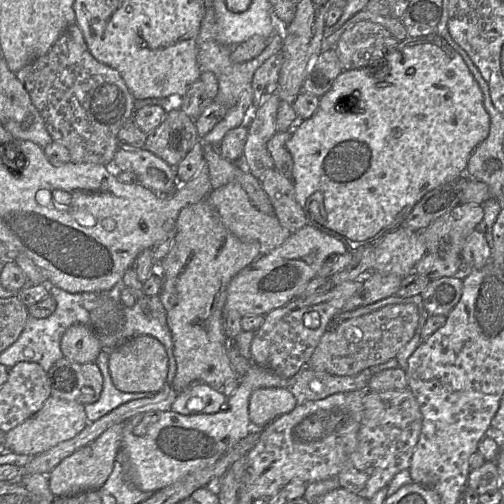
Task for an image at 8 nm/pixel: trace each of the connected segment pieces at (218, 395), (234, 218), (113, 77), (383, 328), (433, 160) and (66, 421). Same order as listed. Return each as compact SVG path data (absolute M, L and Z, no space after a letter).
M195 383L178 393L170 410L181 415L213 414L227 402L223 391L215 390L205 383Z
M230 182L212 190L206 199L216 209L227 230L243 241L259 243L261 255L270 253L282 245L291 235L291 232L280 224L275 214L265 214L256 209L247 192L237 182Z
M77 23L69 26L45 55L24 66L16 76L40 112L53 140L69 150L71 162L112 166L119 149L118 133L136 112L135 98L116 69L94 58Z
M413 303L386 306L375 312L348 319L330 327L321 337L306 367L336 376L352 376L370 367L396 358L412 339L419 322L418 307Z
M436 31L427 36L423 36L423 37L409 37L408 36L403 41L400 41L397 45L392 46L391 48L387 48L385 53L383 54L379 53L378 57L370 59L370 62L367 64L367 66L363 68L342 71L338 75L338 77L335 79L331 89L320 97L319 106L316 112L309 119L299 120L299 122L292 129L291 137L286 143L287 149L290 152L292 159L293 159L293 172L292 172L291 181L295 189L296 200L299 203L299 205L302 207L305 213L305 216L307 219L307 225L311 225L319 229L320 231L341 240L344 243L344 245L346 246L346 248L349 250L349 252L357 252L357 251L362 250L363 248L375 247L378 243L380 243L383 240L383 238L386 235L388 235L390 232L398 229L399 227L403 225L405 219L407 218L409 213L412 211L414 206L429 191L437 188L438 186L462 174L467 173L467 165L468 165L468 161L472 153L477 148L477 146L480 143L482 143L489 135L490 121L491 121L490 116L484 107L483 93L481 91L479 84L477 83L473 74L470 72L469 68L465 64L463 58L447 43L447 41L444 38L438 35Z
M50 396L35 415L5 433L4 446L6 451L19 455L37 456L64 441L74 438L87 425L88 420L83 404Z

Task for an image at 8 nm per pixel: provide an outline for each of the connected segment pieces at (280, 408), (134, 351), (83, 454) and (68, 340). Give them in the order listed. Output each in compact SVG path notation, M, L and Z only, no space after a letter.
M285 387L259 388L251 394L249 418L252 425L262 429L295 407L296 399Z
M150 335L135 336L110 351L109 371L114 386L125 393L157 393L164 389L168 355L164 345Z
M125 424L113 425L93 443L63 459L48 475L52 494L60 498L101 489L113 470L121 448L124 427Z
M83 324L70 326L62 336L63 356L79 364L92 363L102 350L95 334Z

